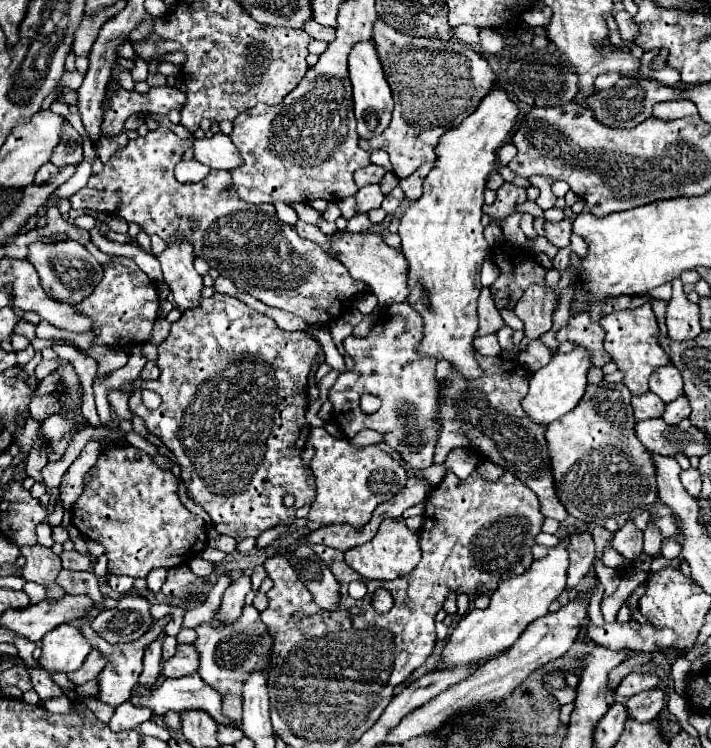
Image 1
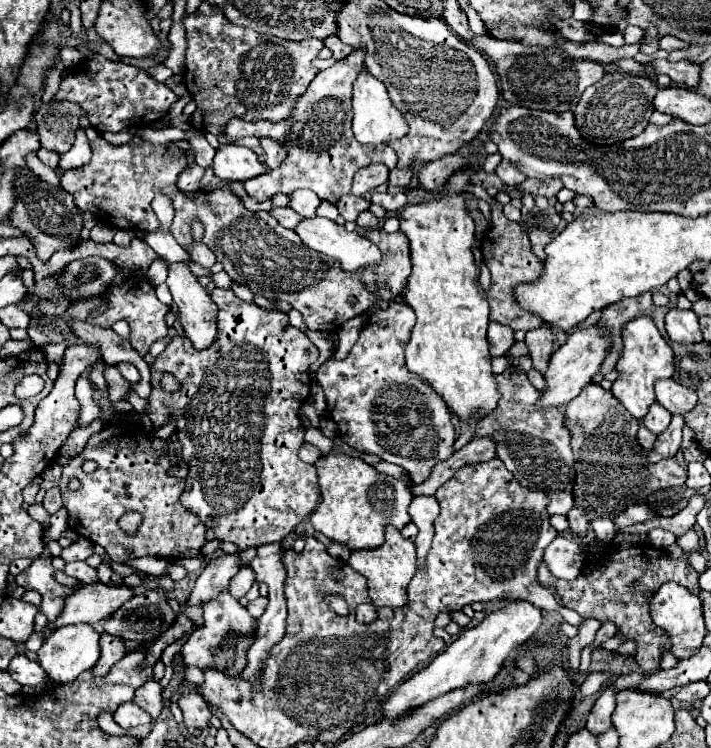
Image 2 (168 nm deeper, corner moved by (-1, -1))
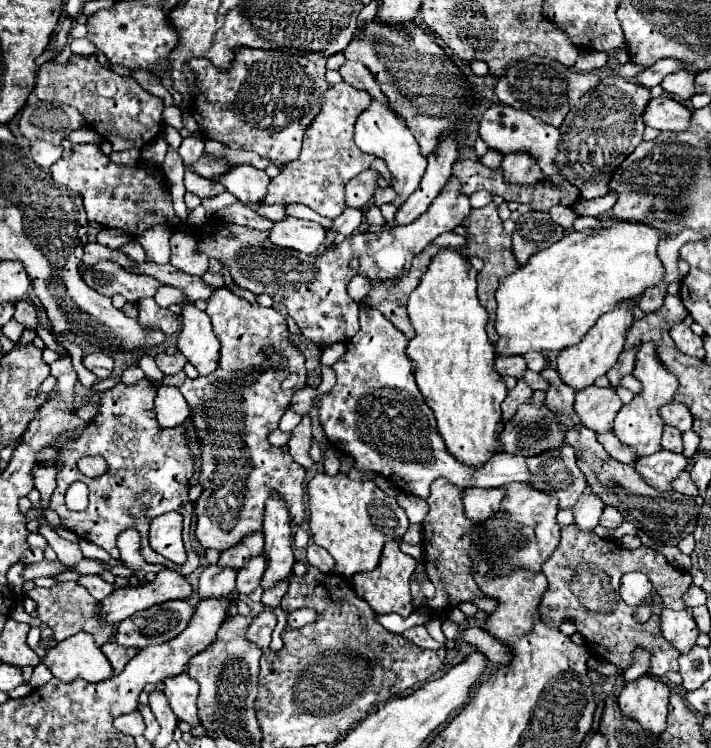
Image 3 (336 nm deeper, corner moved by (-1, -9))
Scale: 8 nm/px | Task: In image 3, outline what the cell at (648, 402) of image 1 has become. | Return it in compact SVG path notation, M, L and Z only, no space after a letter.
M665 425L665 427L663 427L663 437L661 437L661 447L663 447L663 449L669 449L669 451L675 451L675 453L681 453L681 451L683 451L681 433L679 433L675 427Z

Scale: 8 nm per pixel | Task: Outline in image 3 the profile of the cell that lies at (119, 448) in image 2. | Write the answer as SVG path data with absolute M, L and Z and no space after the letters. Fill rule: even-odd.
M141 379L137 385L127 387L125 383L117 383L113 389L101 393L97 417L89 423L83 435L65 445L59 455L57 463L61 465L57 475L57 489L51 495L49 509L53 509L61 517L61 525L81 539L87 539L99 547L103 547L113 559L119 559L119 549L115 545L117 535L127 527L137 527L141 533L141 555L147 563L161 563L179 575L189 575L199 567L201 555L191 547L189 539L189 525L193 515L193 503L187 497L189 479L193 475L193 457L187 447L185 429L161 429L155 419L155 389L149 379ZM81 457L103 457L107 461L107 471L99 477L85 477L77 469L77 461ZM73 481L83 481L89 487L89 505L85 511L69 511L65 507L63 495ZM167 511L183 511L185 517L185 551L187 561L183 565L171 563L163 555L151 549L149 545L149 523L157 515Z

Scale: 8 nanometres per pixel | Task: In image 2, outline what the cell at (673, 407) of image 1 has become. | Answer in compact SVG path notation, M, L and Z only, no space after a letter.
M673 415L669 431L665 431L661 437L657 437L653 449L647 451L647 461L649 463L657 463L661 459L669 459L669 457L677 455L677 451L681 449L681 429L683 429L683 425L685 425L683 417Z

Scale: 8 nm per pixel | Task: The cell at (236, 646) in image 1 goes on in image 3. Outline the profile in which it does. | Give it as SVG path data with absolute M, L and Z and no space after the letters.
M209 565L199 577L199 599L213 599L213 597L229 597L235 589L235 575L237 571L219 565Z

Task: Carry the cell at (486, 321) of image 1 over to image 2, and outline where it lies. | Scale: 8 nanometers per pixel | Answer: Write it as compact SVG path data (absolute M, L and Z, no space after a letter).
M489 323L489 351L493 357L507 357L509 349L513 347L513 329L511 327L501 327L499 323Z

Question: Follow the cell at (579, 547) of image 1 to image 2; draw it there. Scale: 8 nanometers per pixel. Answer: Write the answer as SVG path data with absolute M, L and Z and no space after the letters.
M573 507L569 513L567 513L567 519L569 519L569 525L571 525L571 533L577 535L577 537L587 537L587 531L589 531L589 519L585 517L583 509L579 507Z

